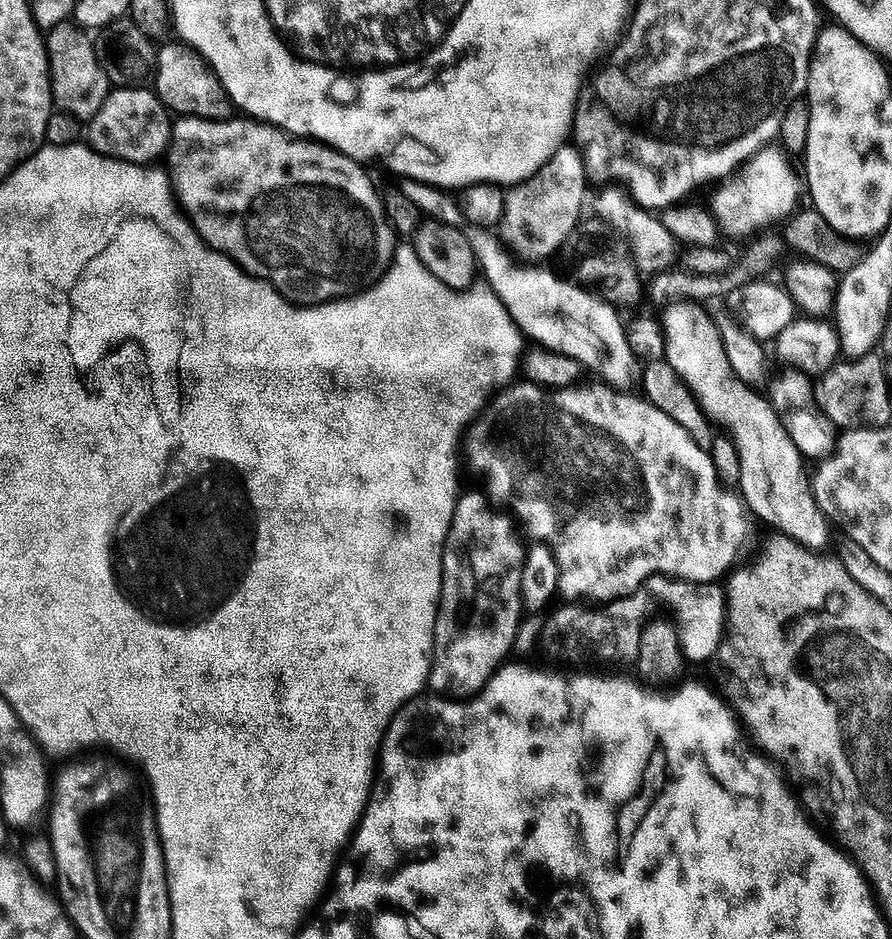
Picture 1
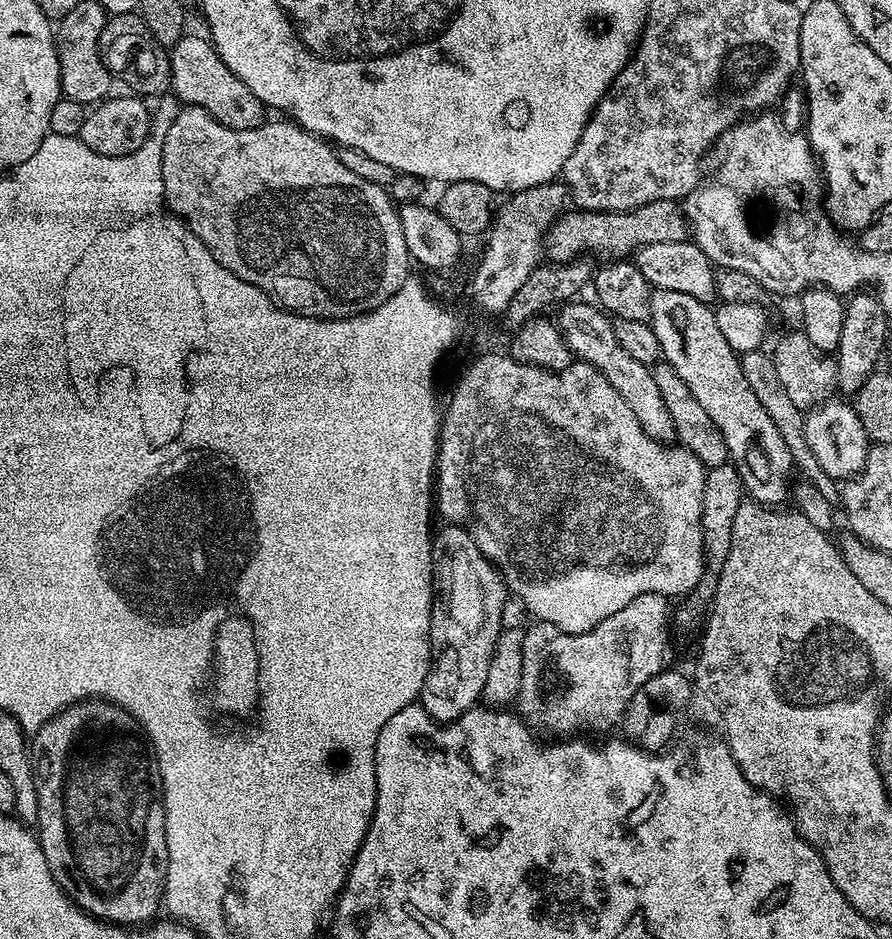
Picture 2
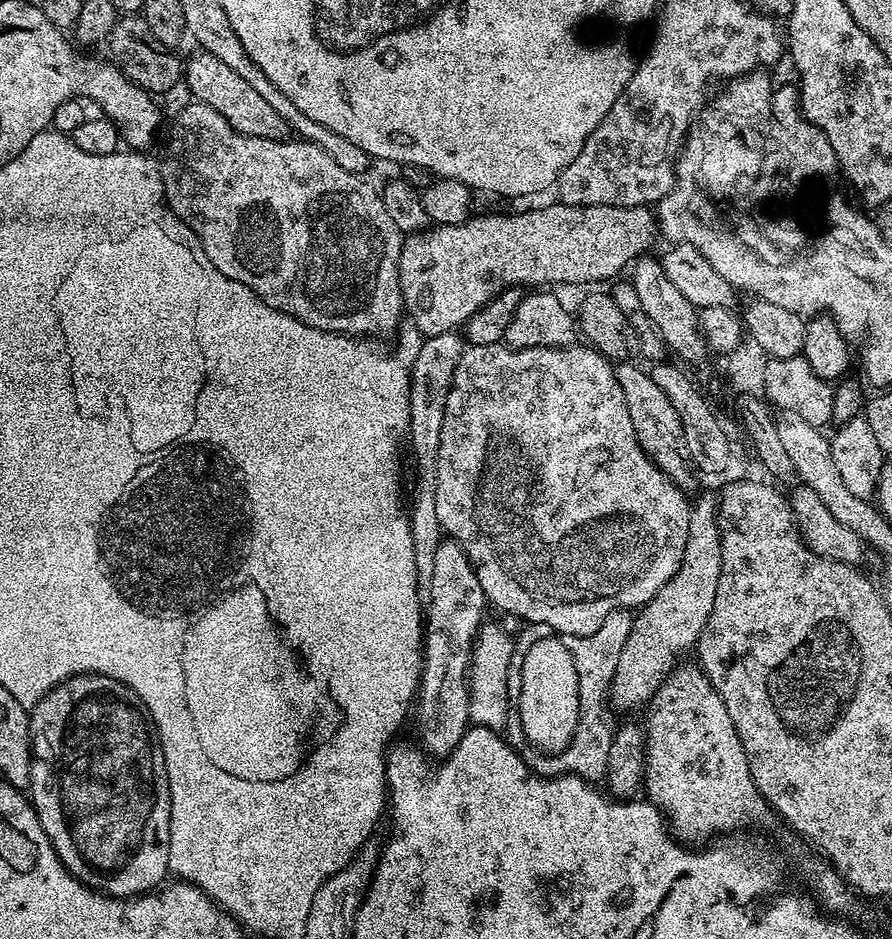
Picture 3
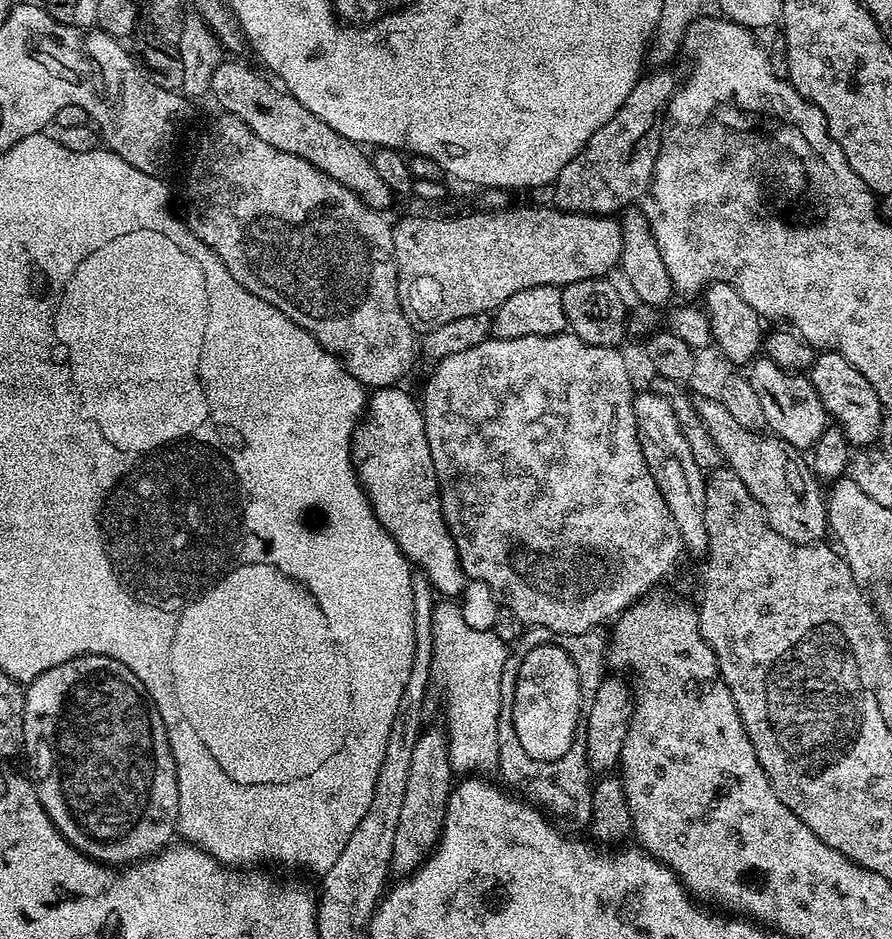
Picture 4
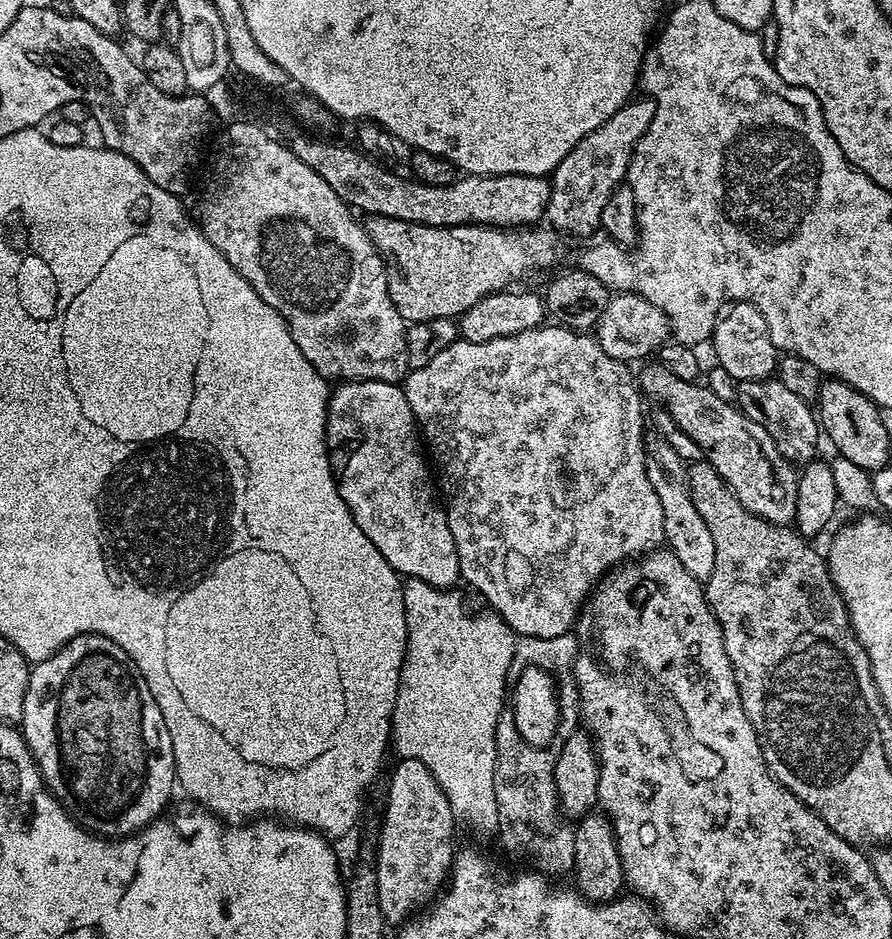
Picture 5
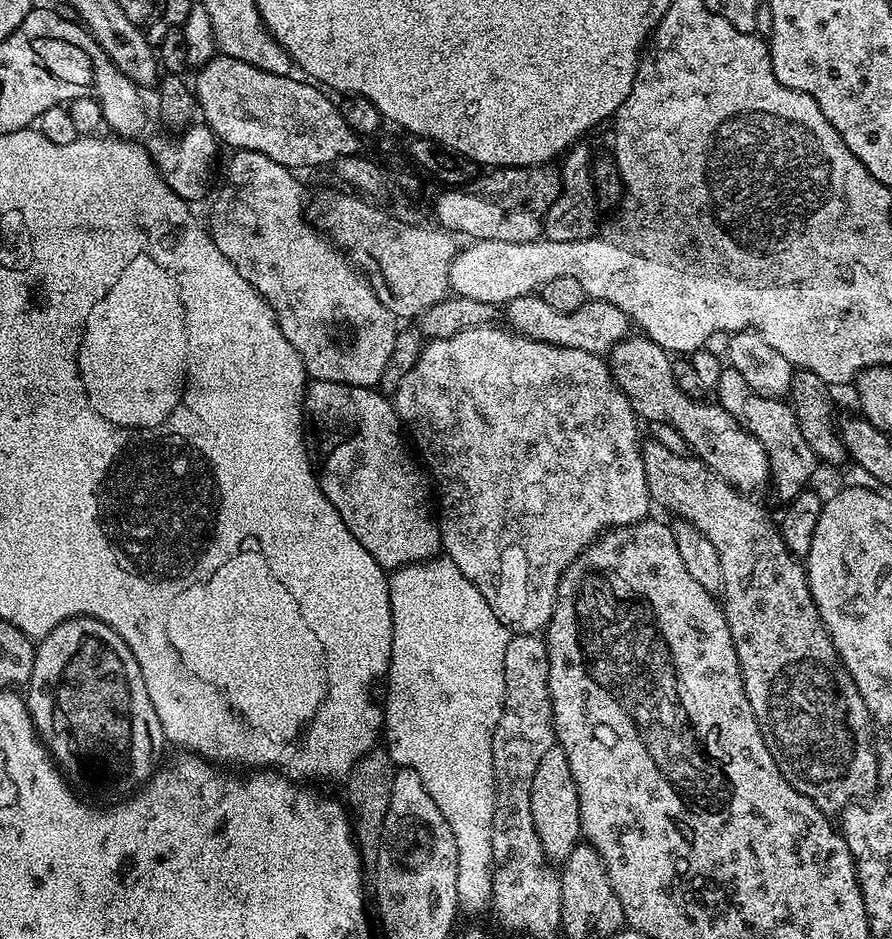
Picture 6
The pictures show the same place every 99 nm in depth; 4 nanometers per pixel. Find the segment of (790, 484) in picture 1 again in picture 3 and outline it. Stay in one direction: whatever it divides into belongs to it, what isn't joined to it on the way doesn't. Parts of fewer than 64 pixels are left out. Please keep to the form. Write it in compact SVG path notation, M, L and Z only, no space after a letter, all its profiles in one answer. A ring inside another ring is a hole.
M644 254L631 265L631 272L630 282L638 294L638 299L642 301L642 310L646 310L646 318L654 322L669 353L673 357L681 356L676 358L681 361L689 360L692 364L698 363L704 355L709 355L709 346L705 343L704 335L700 331L699 311L676 289L674 282L670 282L670 278L664 273L663 263L657 257L655 260L652 254Z

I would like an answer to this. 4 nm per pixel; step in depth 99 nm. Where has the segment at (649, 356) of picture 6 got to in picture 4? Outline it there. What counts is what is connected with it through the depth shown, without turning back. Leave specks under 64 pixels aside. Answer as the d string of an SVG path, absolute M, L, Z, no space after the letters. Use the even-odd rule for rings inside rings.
M700 398L695 405L710 438L714 438L714 446L718 446L721 461L731 472L738 474L738 478L742 478L742 486L746 486L746 490L750 490L752 497L759 502L768 525L792 544L815 546L821 543L824 535L827 537L830 532L828 506L809 465L800 461L801 453L789 450L779 438L757 434L738 425L733 415L717 399Z

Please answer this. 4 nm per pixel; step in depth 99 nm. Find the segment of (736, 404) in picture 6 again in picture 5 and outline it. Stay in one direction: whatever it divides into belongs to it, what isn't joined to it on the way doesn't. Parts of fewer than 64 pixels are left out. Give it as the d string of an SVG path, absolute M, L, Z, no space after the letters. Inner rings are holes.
M777 378L767 380L741 380L736 390L736 400L741 412L758 422L769 432L782 455L793 465L804 466L817 459L816 447L822 444L822 429L813 405L794 394Z

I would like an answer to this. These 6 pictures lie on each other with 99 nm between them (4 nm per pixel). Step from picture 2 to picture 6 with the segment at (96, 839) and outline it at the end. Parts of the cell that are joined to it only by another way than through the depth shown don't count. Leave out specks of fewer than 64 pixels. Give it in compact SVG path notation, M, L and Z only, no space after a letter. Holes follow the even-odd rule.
M75 616L42 637L36 644L34 670L26 685L26 703L37 736L73 785L88 788L92 780L100 780L106 791L124 798L135 793L156 771L156 751L166 744L162 722L158 722L154 702L146 694L146 682L130 646L106 622L92 616Z

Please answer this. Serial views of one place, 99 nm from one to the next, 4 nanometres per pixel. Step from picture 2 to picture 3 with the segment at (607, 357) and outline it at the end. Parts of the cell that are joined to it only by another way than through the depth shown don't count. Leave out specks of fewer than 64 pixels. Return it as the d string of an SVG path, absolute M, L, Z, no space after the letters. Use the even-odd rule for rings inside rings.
M620 362L615 365L616 377L622 386L622 394L626 398L626 410L630 410L630 422L633 423L635 437L652 464L658 466L668 478L679 488L690 490L696 478L695 468L686 445L682 424L674 406L667 401L666 394L655 385L651 373L648 373L632 362Z

